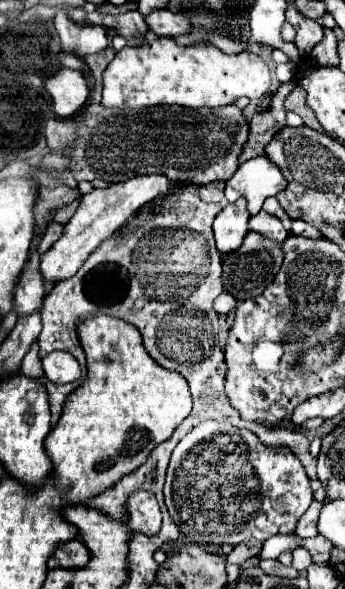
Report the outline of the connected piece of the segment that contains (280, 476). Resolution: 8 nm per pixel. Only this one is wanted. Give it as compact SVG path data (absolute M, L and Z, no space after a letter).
M204 421L198 423L172 451L166 469L164 501L172 521L192 541L238 545L250 537L266 541L274 535L294 533L296 521L312 503L312 487L302 463L288 451L288 447L266 447L248 429L234 427L232 423Z

